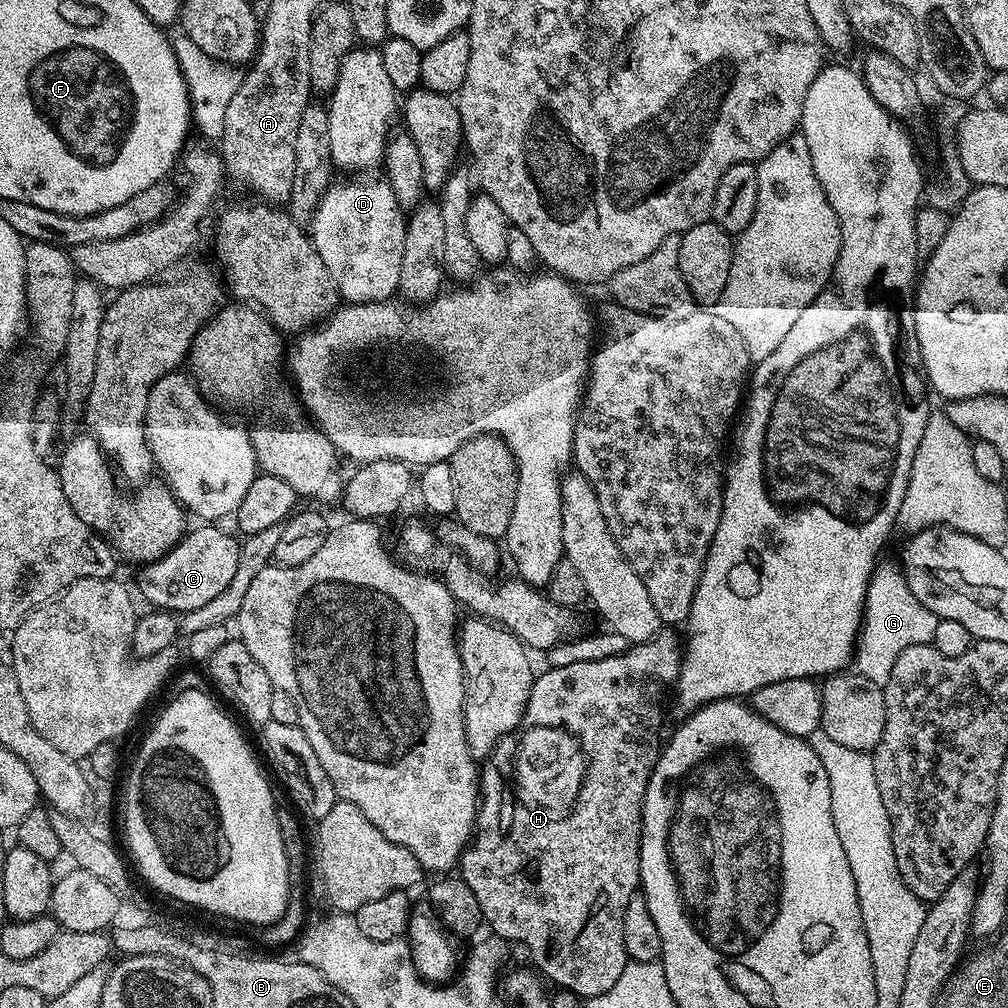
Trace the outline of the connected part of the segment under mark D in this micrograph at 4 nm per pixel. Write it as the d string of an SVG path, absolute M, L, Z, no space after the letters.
M344 178L341 184L329 184L310 225L313 246L326 262L341 297L350 304L388 302L400 290L406 212L398 206L387 179L368 179L372 178Z

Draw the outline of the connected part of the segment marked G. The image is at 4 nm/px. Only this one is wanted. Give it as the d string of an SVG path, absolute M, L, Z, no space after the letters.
M881 563L872 573L864 599L864 619L854 653L855 671L882 686L890 678L890 670L894 670L894 662L898 662L898 654L902 654L902 650L931 644L937 619L933 612L922 606L922 602L918 602L918 598L914 598L904 581L903 571L897 565L895 568L892 564Z

